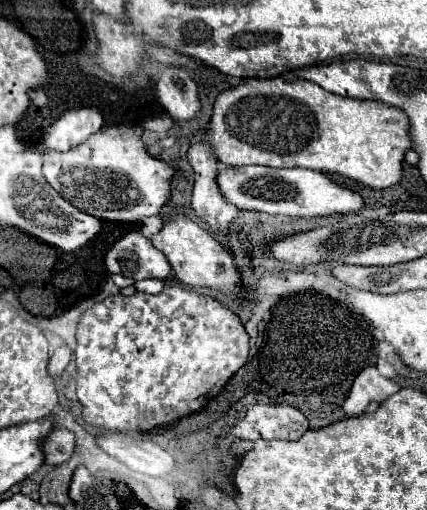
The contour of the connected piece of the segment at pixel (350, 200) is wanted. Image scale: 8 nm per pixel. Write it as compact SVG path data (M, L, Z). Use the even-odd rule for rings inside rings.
M241 166L227 168L219 174L217 184L225 200L233 202L241 210L257 210L267 214L283 214L297 218L317 218L317 216L343 216L359 212L363 208L363 198L317 170L305 168L281 168L273 170L267 166Z

